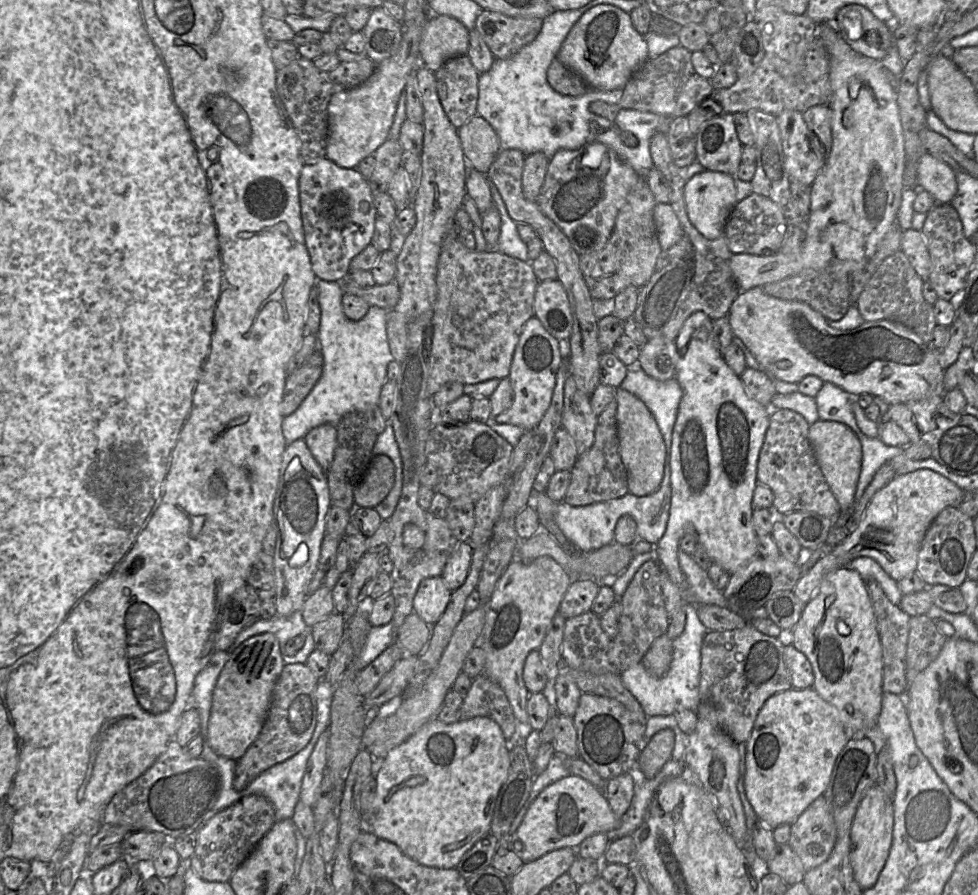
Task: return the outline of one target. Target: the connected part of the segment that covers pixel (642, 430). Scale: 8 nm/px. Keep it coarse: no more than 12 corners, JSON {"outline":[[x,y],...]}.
{"outline":[[617,388],[619,453],[628,490],[647,496],[664,476],[653,414]]}

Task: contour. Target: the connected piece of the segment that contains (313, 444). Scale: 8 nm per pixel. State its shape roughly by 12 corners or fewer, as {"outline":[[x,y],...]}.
{"outline":[[325,423],[304,440],[327,472],[337,445],[336,425]]}

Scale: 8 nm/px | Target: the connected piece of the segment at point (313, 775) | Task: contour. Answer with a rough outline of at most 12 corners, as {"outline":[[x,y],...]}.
{"outline":[[330,726],[307,762],[300,801],[313,808],[327,767]]}

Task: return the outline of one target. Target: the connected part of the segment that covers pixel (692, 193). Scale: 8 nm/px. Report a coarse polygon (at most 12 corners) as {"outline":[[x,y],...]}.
{"outline":[[697,173],[685,184],[691,223],[707,239],[724,233],[737,203],[731,175]]}

